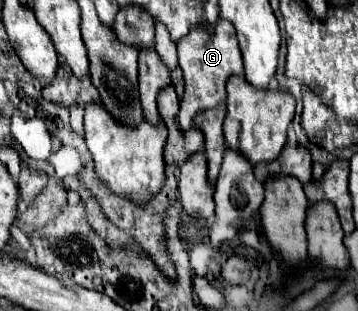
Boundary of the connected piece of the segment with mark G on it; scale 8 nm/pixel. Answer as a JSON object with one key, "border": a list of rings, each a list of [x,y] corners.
{"border":[[[225,19],[217,21],[215,35],[209,35],[205,27],[193,27],[181,43],[177,43],[179,51],[179,65],[183,69],[183,79],[185,79],[185,95],[181,101],[181,111],[179,111],[179,125],[183,131],[189,131],[193,125],[193,117],[205,109],[217,107],[225,103],[227,97],[227,81],[237,75],[245,75],[241,51],[237,47],[237,37],[233,35],[233,25],[225,23]]]}

